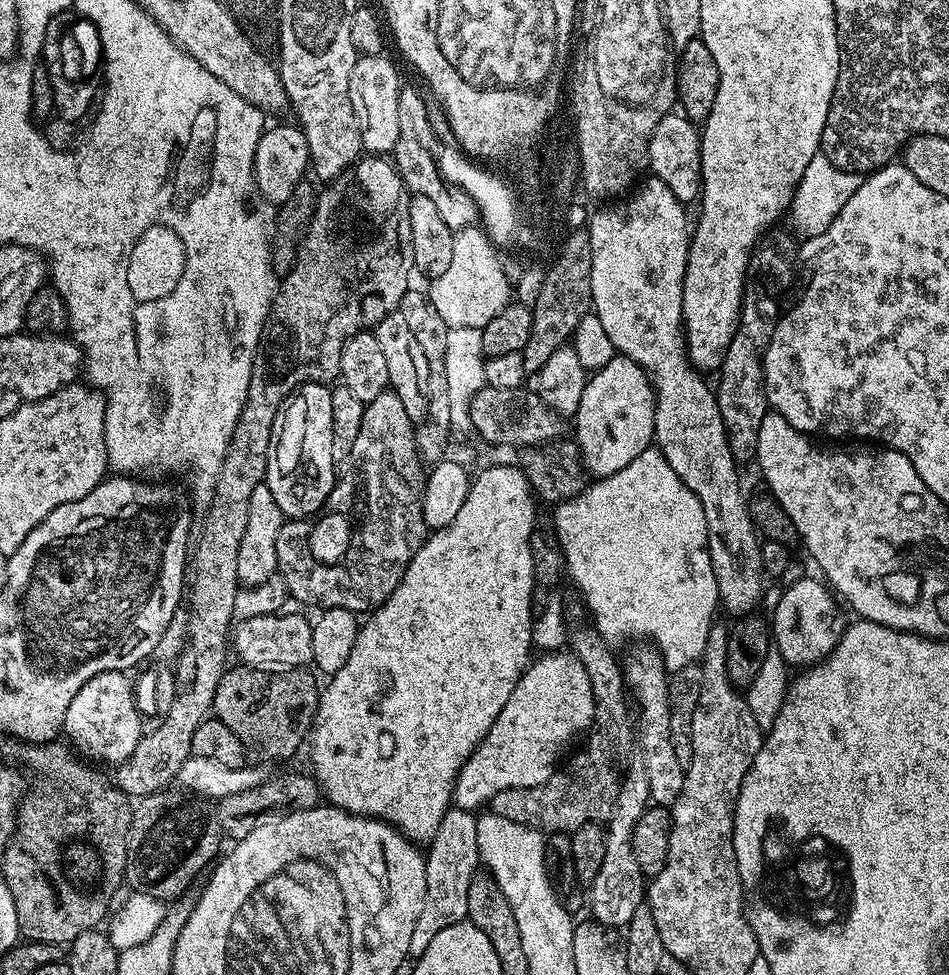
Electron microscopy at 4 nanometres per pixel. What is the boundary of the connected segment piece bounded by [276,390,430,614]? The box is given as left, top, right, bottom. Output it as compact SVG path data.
M389 390L378 394L378 398L374 398L374 402L364 405L362 426L358 430L358 438L354 438L354 446L346 464L348 469L345 470L344 476L342 472L336 483L332 485L326 502L320 507L319 512L315 516L299 518L300 520L285 519L282 530L278 530L278 562L276 563L276 570L278 575L283 578L284 585L288 588L288 595L291 599L302 602L309 609L341 608L357 614L368 614L379 608L384 603L384 599L400 585L402 574L406 570L410 558L414 558L414 554L424 544L430 532L430 529L424 525L424 515L422 514L422 502L424 501L422 495L422 472L420 476L422 457L416 447L416 433L414 421L406 414L406 406L402 406L402 398L398 398L396 392Z

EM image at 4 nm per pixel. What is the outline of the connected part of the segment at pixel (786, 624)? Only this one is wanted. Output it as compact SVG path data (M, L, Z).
M801 578L798 582L787 585L776 604L776 613L770 616L770 636L775 651L776 648L780 651L780 656L786 663L800 664L796 666L818 664L829 656L846 627L846 619L840 613L841 605L830 591L829 585L819 579L808 579Z

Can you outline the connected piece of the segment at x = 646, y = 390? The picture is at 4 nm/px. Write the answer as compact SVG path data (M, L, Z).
M616 354L606 366L595 369L582 390L574 423L574 439L589 477L613 476L630 466L642 450L653 447L656 435L656 390L644 368Z

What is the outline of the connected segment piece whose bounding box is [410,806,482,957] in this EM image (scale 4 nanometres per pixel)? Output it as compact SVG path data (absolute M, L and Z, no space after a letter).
M449 808L426 848L426 902L410 938L413 957L421 956L431 940L441 930L446 930L446 926L454 926L468 919L470 882L477 876L481 864L477 813L467 808Z

